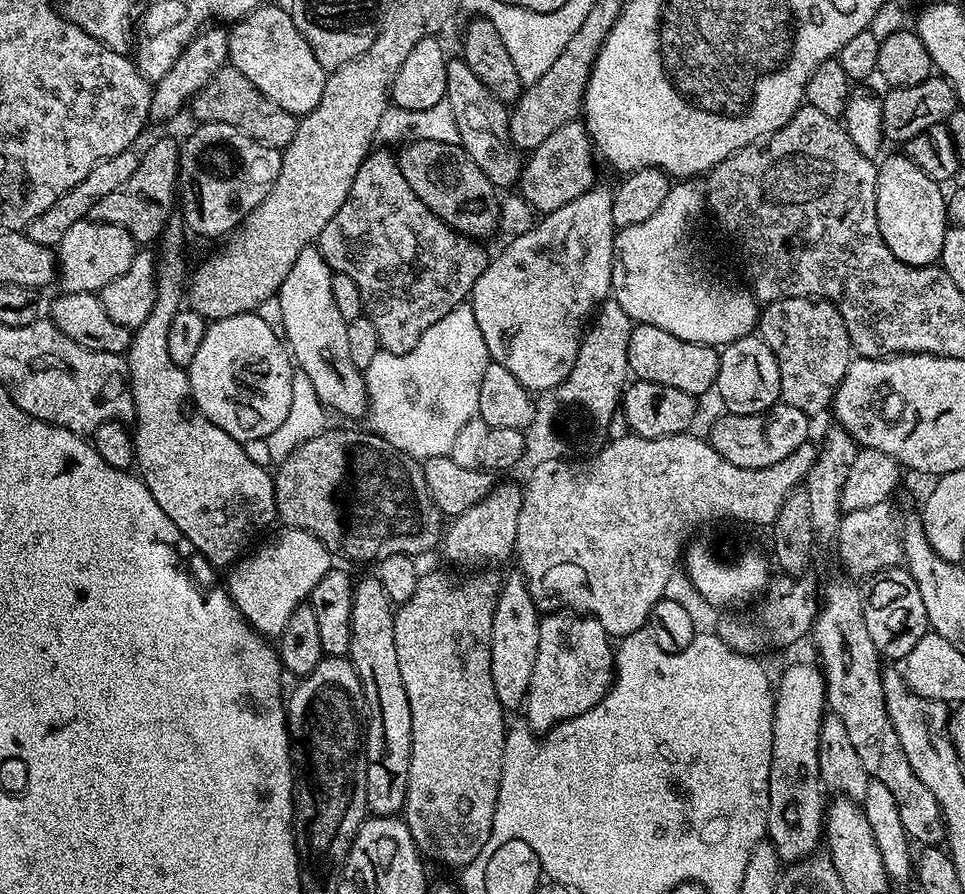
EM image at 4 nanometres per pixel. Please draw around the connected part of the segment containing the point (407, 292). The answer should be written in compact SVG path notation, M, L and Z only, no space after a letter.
M396 192L396 200L392 200L390 204L396 204L396 206L382 206L386 210L376 210L374 212L374 226L366 226L364 228L364 234L360 234L358 240L354 240L354 248L358 252L350 252L352 258L348 258L348 278L354 280L354 284L361 292L361 302L363 304L363 315L370 318L370 322L374 322L374 326L378 326L378 338L380 339L380 347L383 351L393 352L394 354L406 354L410 350L414 350L414 346L418 342L418 338L422 338L422 334L426 334L426 330L430 330L430 326L434 326L434 322L438 322L438 318L446 318L446 314L450 314L450 310L457 308L459 304L465 303L471 297L472 287L478 282L478 278L484 272L485 266L487 266L490 256L486 254L482 249L472 245L469 239L457 236L443 221L439 220L432 211L428 209L418 197L411 192Z

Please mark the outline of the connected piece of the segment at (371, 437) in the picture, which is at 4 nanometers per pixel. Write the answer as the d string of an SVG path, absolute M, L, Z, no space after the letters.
M325 430L322 434L318 434L319 440L327 441L327 445L335 445L340 448L340 460L344 460L344 472L340 472L340 480L336 480L336 488L332 488L332 508L336 512L336 524L340 524L340 536L336 536L336 540L328 540L325 542L330 550L337 553L345 552L352 560L373 560L379 562L390 558L394 554L402 554L403 556L411 556L420 558L423 552L428 552L432 548L432 543L439 545L445 538L446 517L441 512L440 507L434 502L432 492L428 488L428 483L424 477L424 470L421 461L414 456L407 456L405 452L400 452L396 448L385 444L383 436L377 436L371 431L368 432L332 432L333 430Z

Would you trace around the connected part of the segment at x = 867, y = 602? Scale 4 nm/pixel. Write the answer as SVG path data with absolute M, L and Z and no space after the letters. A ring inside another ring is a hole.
M897 566L895 568L885 568L871 577L872 585L866 588L864 598L864 617L866 618L866 630L870 630L870 638L874 642L877 653L881 657L903 661L905 656L918 646L920 639L930 631L926 606L922 602L922 594L918 591L918 582L908 572L907 567Z

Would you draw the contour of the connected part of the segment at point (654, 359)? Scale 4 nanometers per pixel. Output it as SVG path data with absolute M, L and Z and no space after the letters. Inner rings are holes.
M636 324L630 334L628 371L635 379L658 382L662 386L670 386L700 398L703 392L711 393L715 389L719 365L720 352L711 344L686 342L649 324Z

